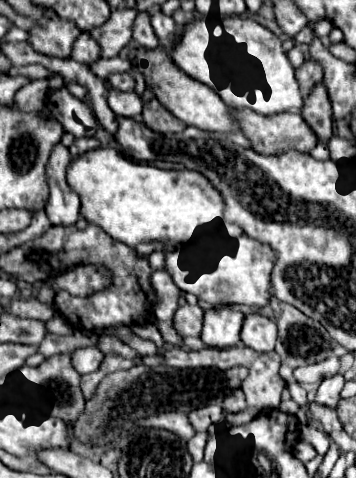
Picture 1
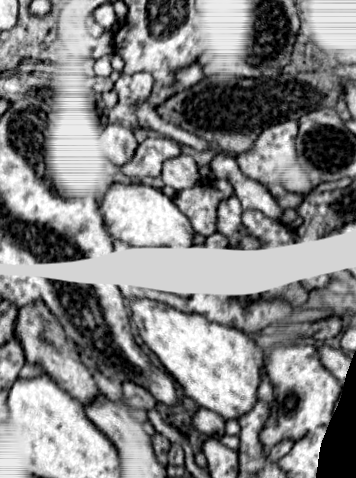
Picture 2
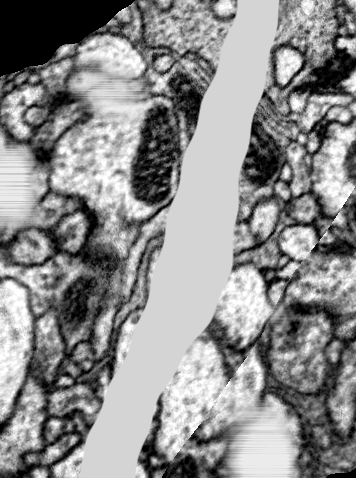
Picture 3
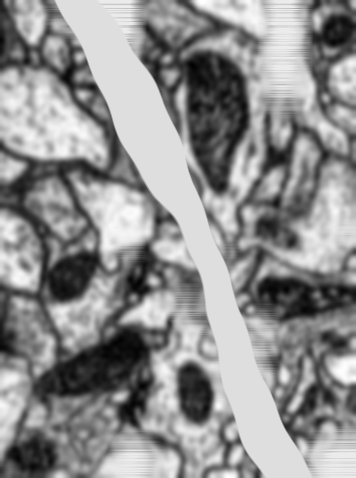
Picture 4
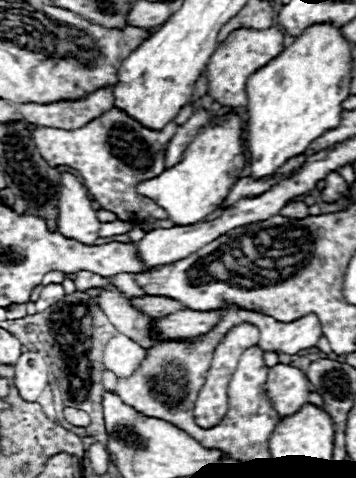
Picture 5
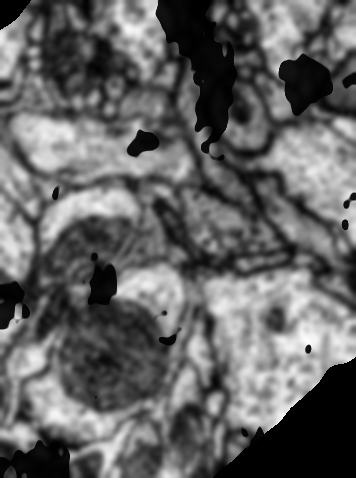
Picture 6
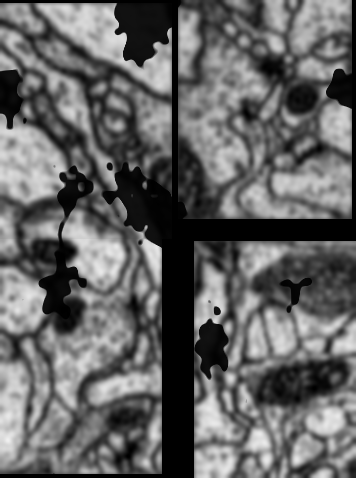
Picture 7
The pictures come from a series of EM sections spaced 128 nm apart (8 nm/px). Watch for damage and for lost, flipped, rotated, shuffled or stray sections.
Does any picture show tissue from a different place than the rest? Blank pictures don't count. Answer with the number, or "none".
6

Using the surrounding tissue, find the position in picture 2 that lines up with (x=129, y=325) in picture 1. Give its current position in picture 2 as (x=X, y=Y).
(x=238, y=192)

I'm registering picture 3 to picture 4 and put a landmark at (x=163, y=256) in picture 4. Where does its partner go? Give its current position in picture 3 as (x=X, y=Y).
(x=263, y=263)

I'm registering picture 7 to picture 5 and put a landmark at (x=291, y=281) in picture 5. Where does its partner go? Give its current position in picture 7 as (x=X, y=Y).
(x=204, y=141)

